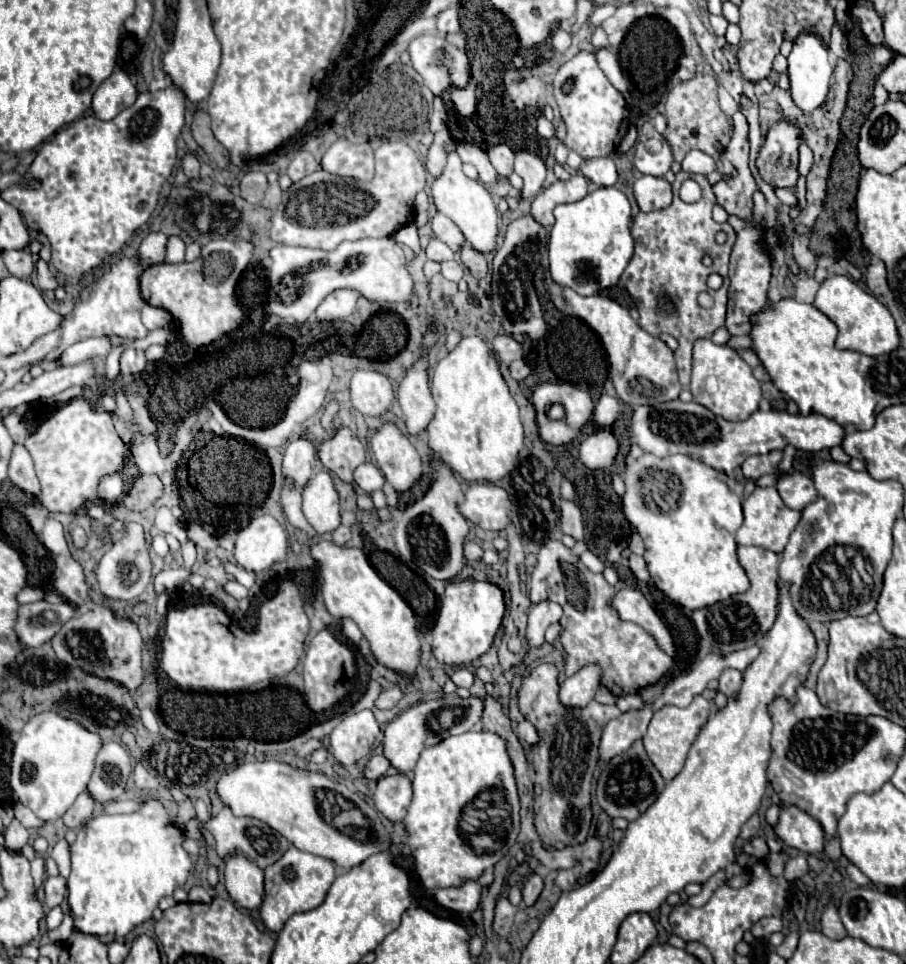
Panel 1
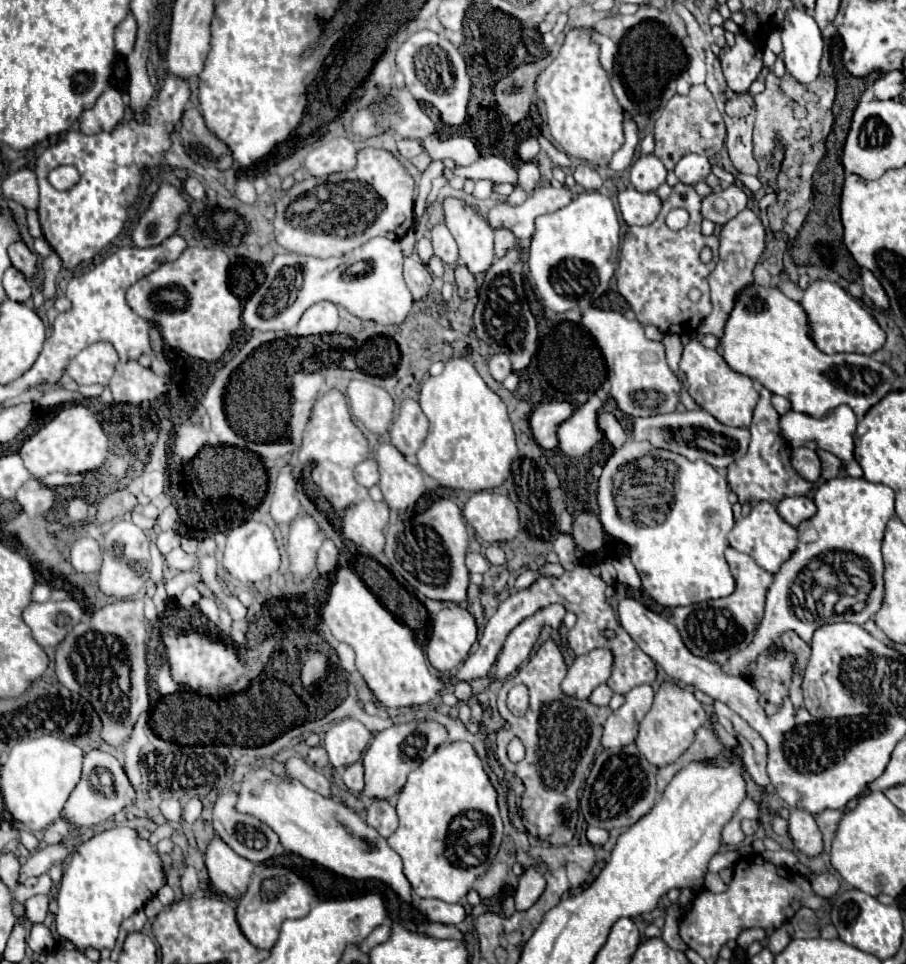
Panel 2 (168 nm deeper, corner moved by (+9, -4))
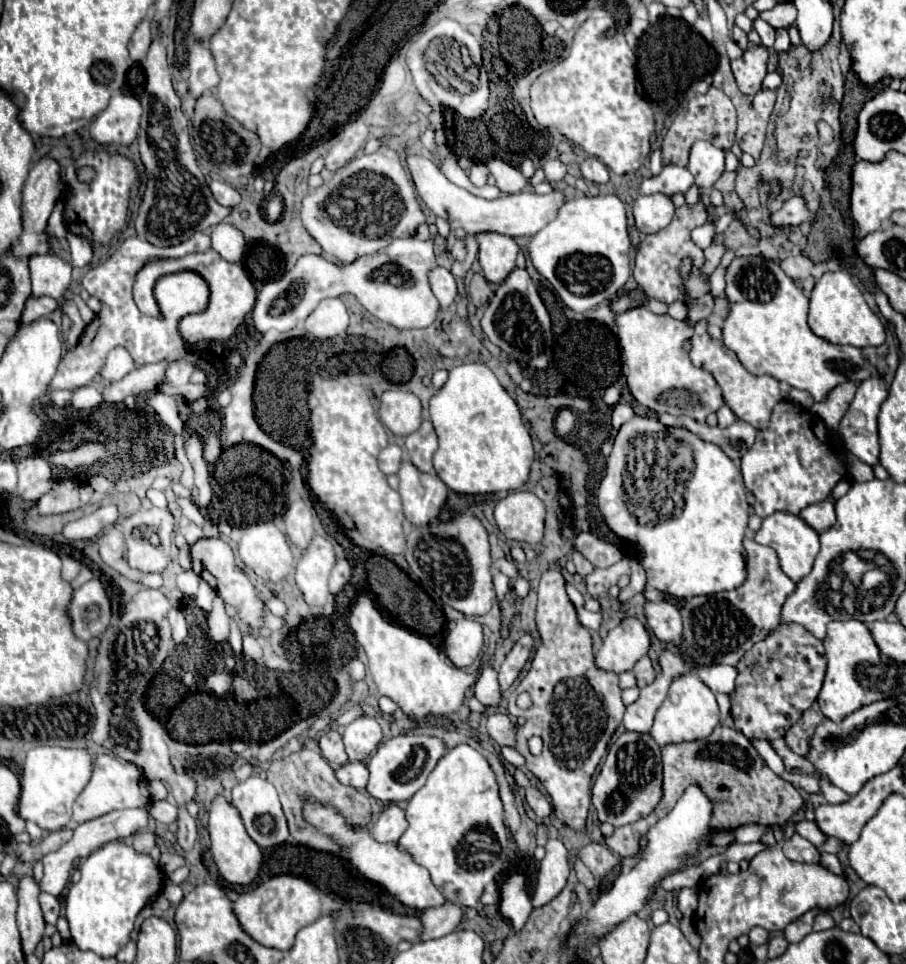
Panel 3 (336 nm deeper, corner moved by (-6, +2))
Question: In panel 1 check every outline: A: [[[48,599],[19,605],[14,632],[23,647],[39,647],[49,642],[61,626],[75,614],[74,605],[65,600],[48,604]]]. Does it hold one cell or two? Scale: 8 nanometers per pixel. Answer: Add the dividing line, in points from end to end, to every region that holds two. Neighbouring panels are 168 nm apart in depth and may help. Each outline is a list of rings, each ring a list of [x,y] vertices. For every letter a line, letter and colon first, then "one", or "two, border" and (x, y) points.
A: one

